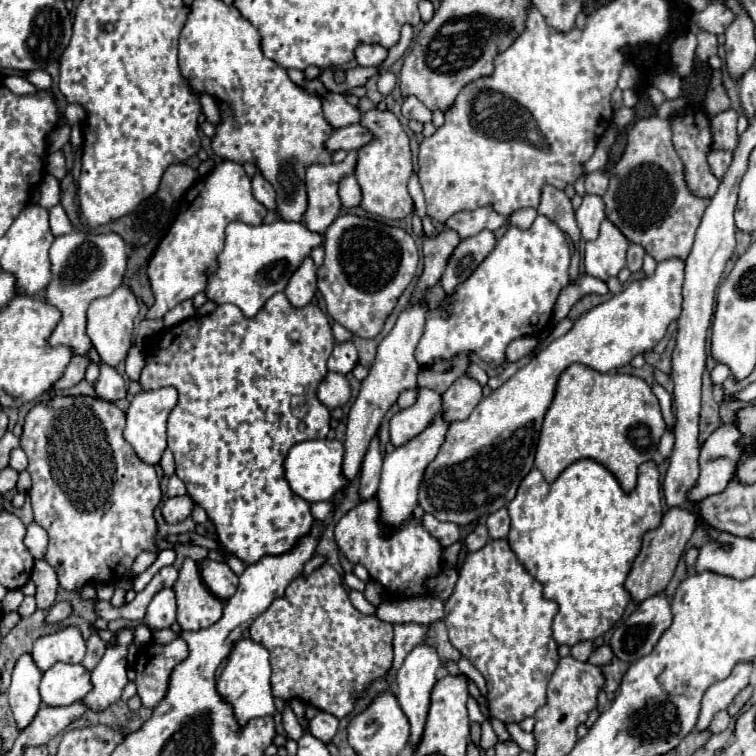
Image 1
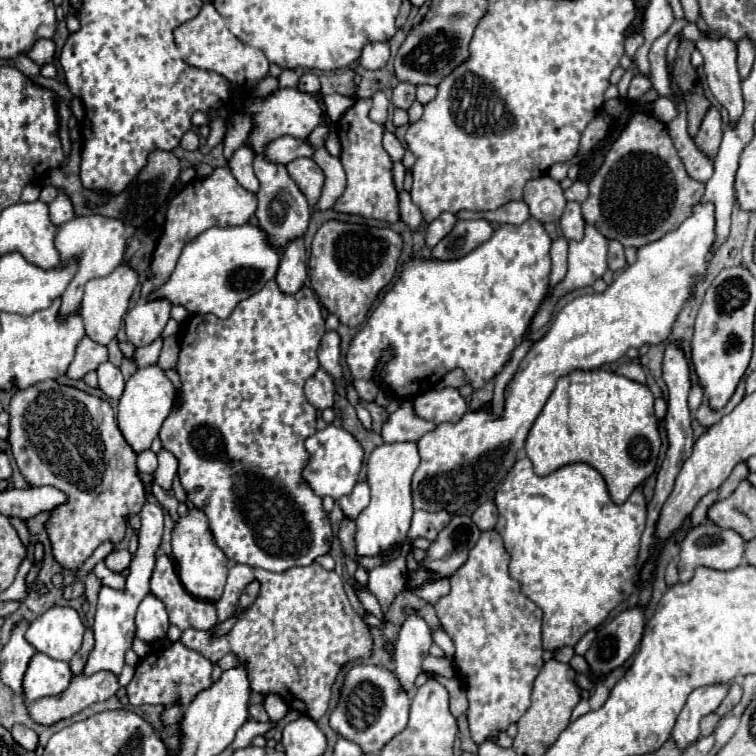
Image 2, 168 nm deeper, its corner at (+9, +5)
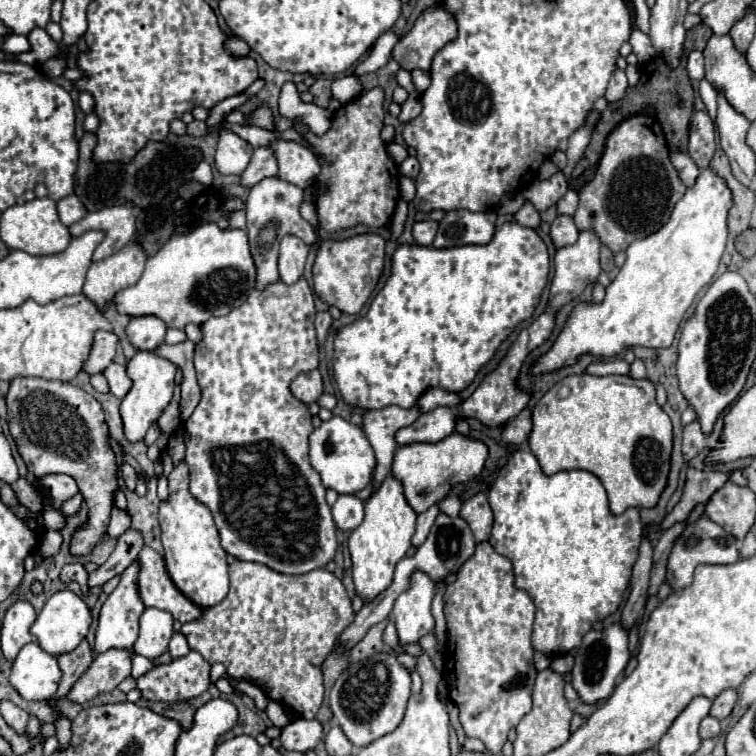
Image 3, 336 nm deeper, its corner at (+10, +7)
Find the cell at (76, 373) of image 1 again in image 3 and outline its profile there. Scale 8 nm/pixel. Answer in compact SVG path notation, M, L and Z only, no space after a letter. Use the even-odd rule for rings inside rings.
M102 329L96 331L94 333L94 343L92 343L92 349L90 349L90 355L84 361L82 371L88 373L88 375L102 373L112 363L112 359L114 359L116 343L118 343L118 337L114 333L108 333L108 331L102 331Z

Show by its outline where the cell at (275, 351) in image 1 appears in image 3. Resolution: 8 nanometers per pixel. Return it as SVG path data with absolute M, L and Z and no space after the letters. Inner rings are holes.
M302 277L294 285L274 281L274 283L266 285L262 291L256 289L256 291L250 293L246 303L242 303L242 307L236 307L228 315L214 317L214 319L208 319L206 323L202 323L200 325L202 339L196 345L196 351L194 351L194 367L196 367L196 375L198 375L198 385L202 389L202 399L198 403L198 407L194 409L194 413L190 415L190 419L186 421L186 433L188 433L190 441L186 445L186 459L184 461L186 461L188 471L190 471L190 493L194 495L194 499L204 503L212 511L214 523L216 523L218 533L220 533L222 549L226 553L234 555L240 561L262 563L262 565L266 565L266 567L270 567L278 573L290 573L290 575L308 573L312 569L326 567L326 563L334 559L334 553L336 553L336 547L338 547L336 525L334 525L330 507L324 499L326 489L322 487L322 483L318 479L318 473L312 469L310 457L308 457L308 435L314 431L312 415L308 411L308 405L298 401L290 391L290 383L300 373L308 373L308 371L318 367L318 343L316 343L316 331L314 331L314 317L316 317L314 295L312 295L310 285Z

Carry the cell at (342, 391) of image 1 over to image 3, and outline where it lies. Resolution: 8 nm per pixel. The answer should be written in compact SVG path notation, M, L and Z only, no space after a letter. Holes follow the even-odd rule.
M318 369L298 375L294 379L294 383L290 385L294 397L298 397L302 403L314 403L320 399L320 395L324 393L324 385L322 385L322 375Z

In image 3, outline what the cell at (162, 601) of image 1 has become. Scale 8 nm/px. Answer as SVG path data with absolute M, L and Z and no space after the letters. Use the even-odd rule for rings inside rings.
M144 609L140 617L140 633L134 643L134 651L148 659L156 659L166 653L172 637L172 615L162 609Z

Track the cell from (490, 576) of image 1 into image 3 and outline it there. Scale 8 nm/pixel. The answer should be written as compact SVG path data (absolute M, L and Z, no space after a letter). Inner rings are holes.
M482 541L476 553L460 567L456 581L444 591L444 615L448 623L448 645L444 651L444 681L448 685L450 699L460 709L460 723L468 737L484 741L486 749L494 755L502 751L508 739L508 731L518 725L522 715L532 707L532 687L536 679L534 647L532 647L532 623L536 607L526 591L514 587L512 563L496 549Z

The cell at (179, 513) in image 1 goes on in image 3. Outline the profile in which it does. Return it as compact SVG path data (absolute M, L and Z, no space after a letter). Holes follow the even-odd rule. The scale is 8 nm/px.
M136 559L120 579L120 585L108 595L104 601L100 615L98 615L98 627L96 627L96 643L94 653L106 653L108 649L130 649L138 637L138 619L142 611L146 609L138 591L138 575L140 575L140 561Z

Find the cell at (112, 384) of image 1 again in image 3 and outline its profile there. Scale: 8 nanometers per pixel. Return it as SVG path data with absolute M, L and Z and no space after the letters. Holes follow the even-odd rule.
M110 363L106 369L104 369L104 377L108 379L108 385L110 385L110 393L118 399L122 399L130 387L132 387L132 381L130 377L126 375L126 367L124 365L118 365L118 363Z

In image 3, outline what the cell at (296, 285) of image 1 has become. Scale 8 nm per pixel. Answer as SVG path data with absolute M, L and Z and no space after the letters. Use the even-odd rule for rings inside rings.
M284 237L280 243L280 257L278 257L278 269L280 269L280 281L286 285L294 285L302 273L304 263L308 257L308 245L298 237Z

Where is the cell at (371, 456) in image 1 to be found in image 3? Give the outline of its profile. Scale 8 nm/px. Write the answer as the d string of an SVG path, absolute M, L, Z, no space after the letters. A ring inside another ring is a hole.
M340 495L338 501L332 505L334 523L342 531L356 529L364 519L364 501L360 501L356 495Z

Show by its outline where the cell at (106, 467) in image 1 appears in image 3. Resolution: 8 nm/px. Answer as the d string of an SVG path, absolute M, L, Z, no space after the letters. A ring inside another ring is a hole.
M40 377L14 379L6 393L6 405L10 433L28 471L36 477L50 473L66 473L74 477L78 491L88 505L88 519L72 535L70 553L74 557L88 555L106 535L114 497L120 489L118 463L108 443L108 423L102 405L92 395L88 395L80 387L74 387L72 383L48 381Z

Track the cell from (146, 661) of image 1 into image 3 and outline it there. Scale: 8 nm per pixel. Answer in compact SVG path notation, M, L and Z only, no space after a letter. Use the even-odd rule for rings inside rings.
M190 651L184 657L176 657L170 663L154 665L148 673L138 677L138 691L142 693L142 699L146 701L164 701L164 703L176 703L184 699L194 699L202 695L210 687L210 663L198 653Z

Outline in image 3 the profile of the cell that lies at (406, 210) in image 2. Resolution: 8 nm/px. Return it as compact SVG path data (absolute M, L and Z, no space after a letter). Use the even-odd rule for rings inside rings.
M400 177L400 197L408 203L414 199L414 181L410 177Z

